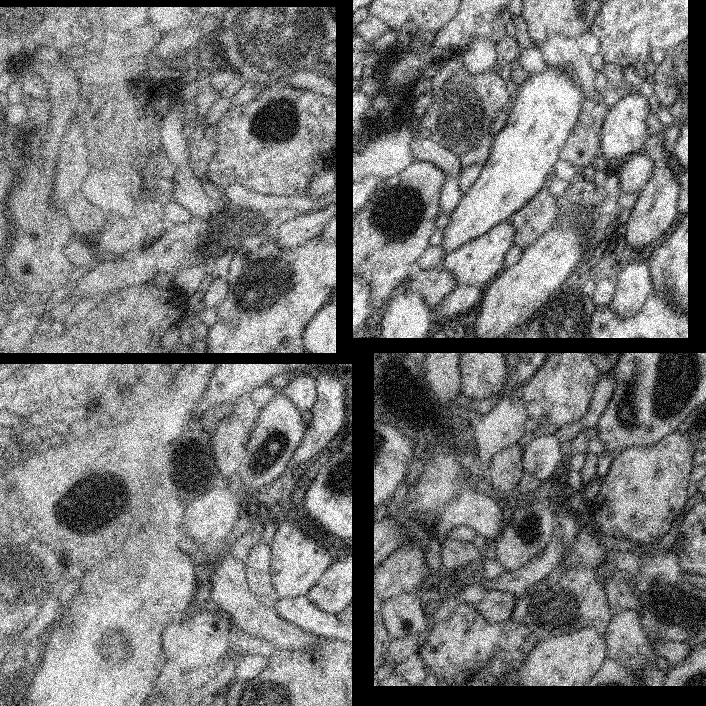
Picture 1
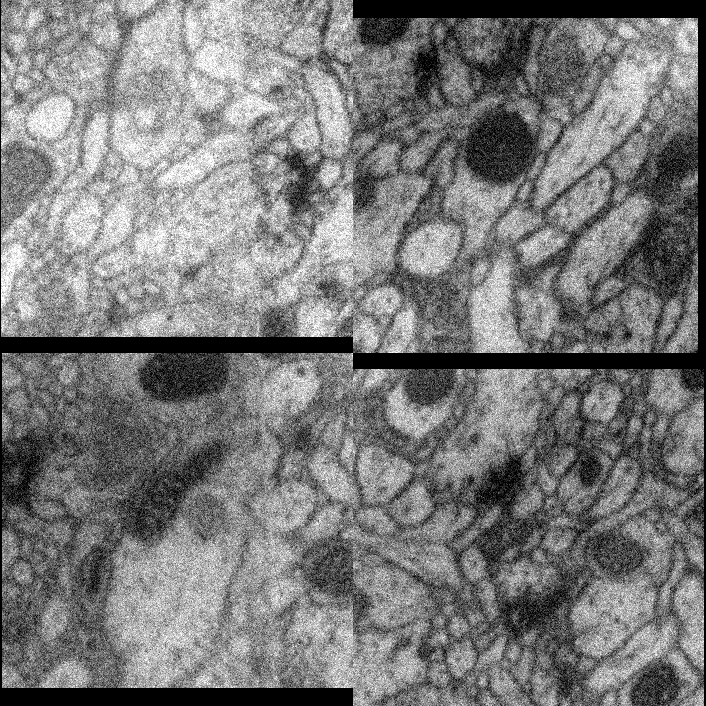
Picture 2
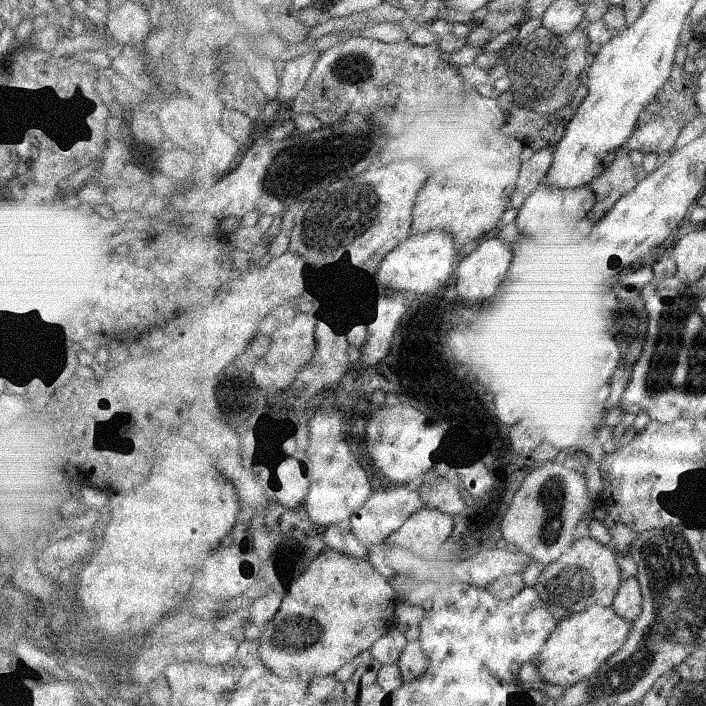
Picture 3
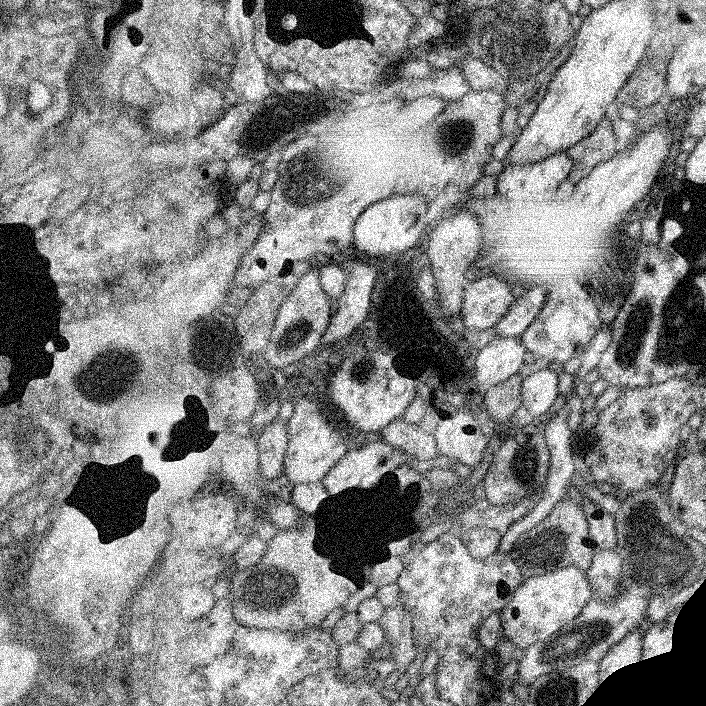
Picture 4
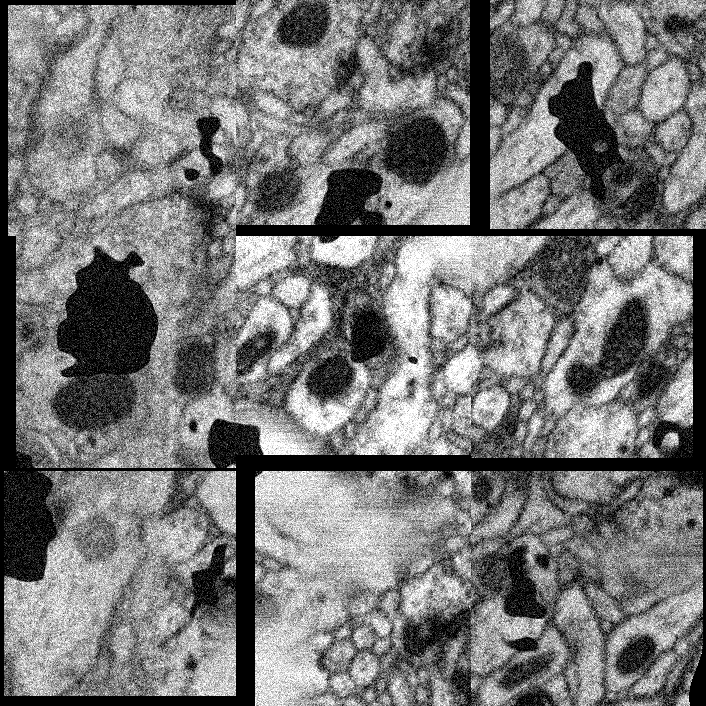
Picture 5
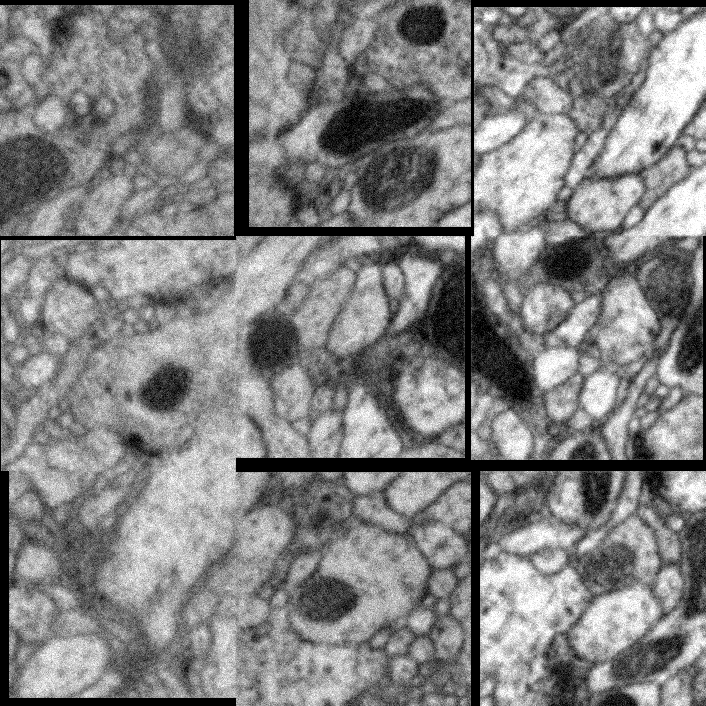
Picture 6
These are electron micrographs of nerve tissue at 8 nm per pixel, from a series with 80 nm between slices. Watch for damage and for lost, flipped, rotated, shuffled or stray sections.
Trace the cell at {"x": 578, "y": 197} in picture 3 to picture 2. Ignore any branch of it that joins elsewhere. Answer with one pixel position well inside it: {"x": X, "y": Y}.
{"x": 588, "y": 200}

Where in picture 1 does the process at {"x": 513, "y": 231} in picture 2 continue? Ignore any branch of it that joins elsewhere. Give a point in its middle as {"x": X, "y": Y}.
{"x": 435, "y": 285}

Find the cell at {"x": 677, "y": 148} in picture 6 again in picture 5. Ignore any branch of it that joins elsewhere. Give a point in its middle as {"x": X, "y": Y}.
{"x": 568, "y": 175}

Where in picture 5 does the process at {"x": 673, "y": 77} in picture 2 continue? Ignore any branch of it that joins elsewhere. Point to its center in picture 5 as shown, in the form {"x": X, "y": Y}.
{"x": 625, "y": 97}

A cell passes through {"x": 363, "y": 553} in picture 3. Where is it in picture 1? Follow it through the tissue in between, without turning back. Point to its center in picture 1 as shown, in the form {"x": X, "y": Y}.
{"x": 303, "y": 611}

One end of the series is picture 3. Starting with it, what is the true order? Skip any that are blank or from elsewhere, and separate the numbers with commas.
3, 6, 4, 1, 5, 2

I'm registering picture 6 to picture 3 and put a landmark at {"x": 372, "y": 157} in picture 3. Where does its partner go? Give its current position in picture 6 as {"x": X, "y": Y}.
{"x": 437, "y": 115}

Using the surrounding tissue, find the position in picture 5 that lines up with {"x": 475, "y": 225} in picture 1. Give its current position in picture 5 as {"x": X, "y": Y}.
{"x": 513, "y": 170}

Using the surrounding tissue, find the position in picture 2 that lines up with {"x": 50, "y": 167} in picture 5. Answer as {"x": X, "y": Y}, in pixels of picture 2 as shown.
{"x": 134, "y": 132}

